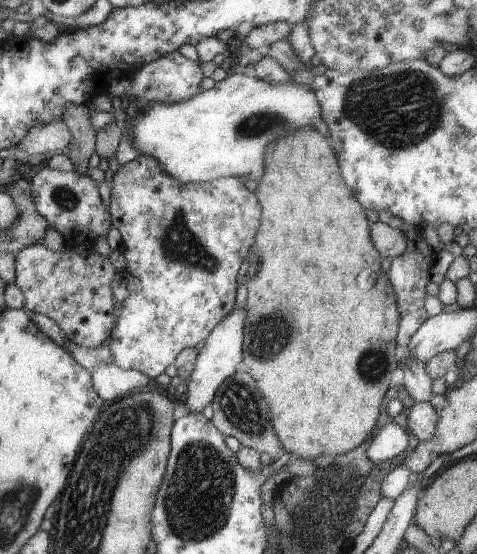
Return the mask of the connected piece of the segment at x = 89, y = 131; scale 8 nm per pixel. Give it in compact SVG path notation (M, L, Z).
M67 103L62 113L62 121L68 126L72 136L65 153L69 157L73 170L87 175L88 158L95 150L95 128L89 117L86 105L70 105Z

